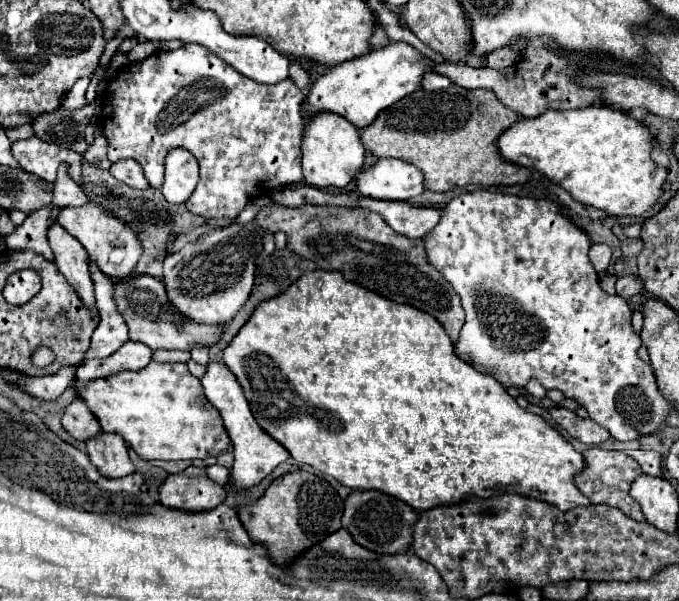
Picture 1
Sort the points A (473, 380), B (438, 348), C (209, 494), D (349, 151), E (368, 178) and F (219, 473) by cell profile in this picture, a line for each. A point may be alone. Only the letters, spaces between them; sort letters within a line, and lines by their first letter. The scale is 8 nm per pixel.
A B
C
D
E
F

